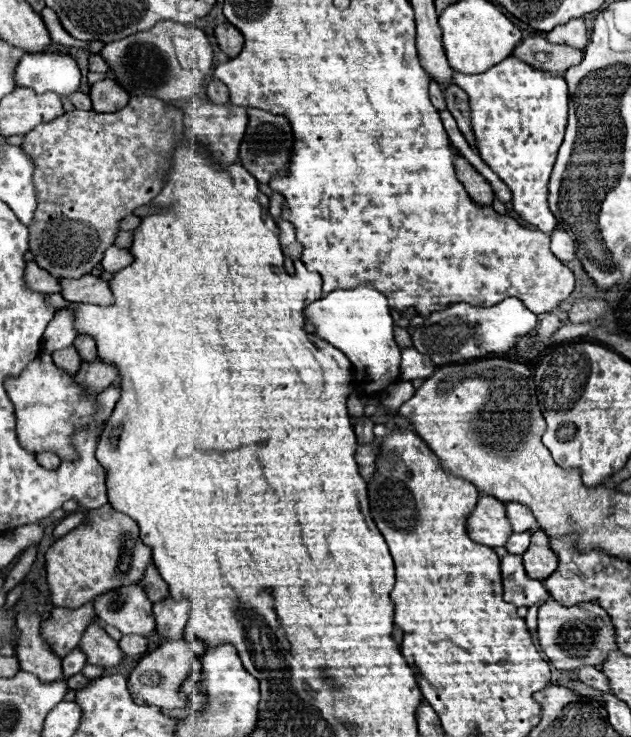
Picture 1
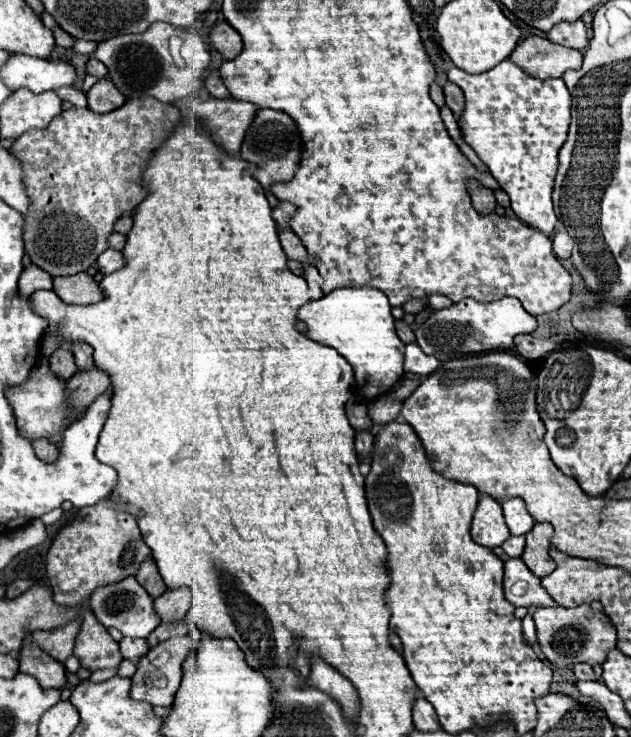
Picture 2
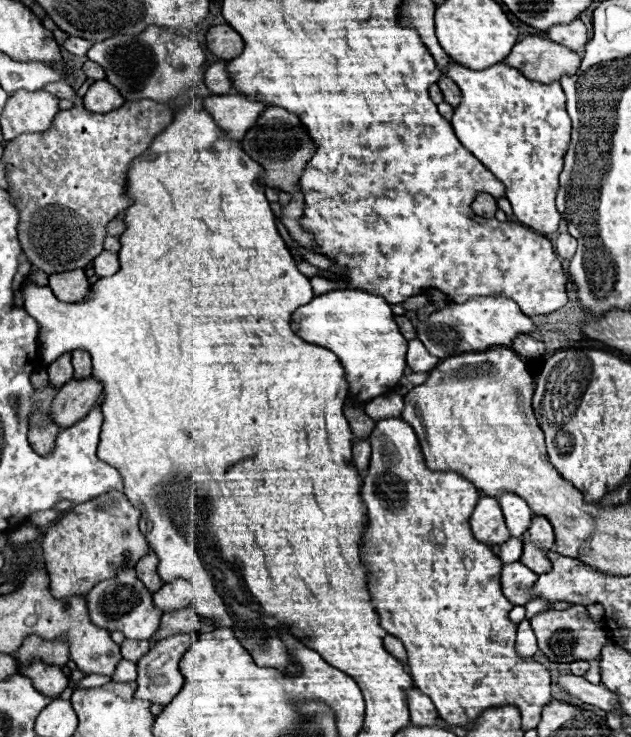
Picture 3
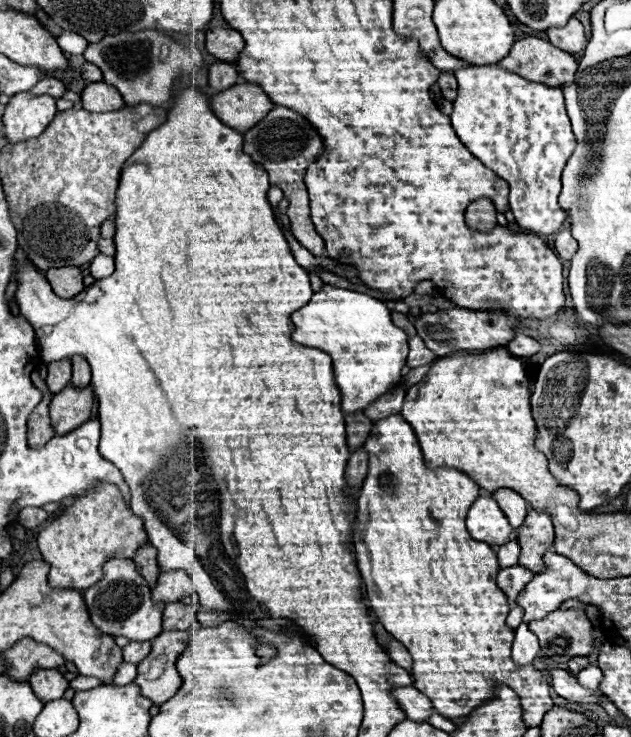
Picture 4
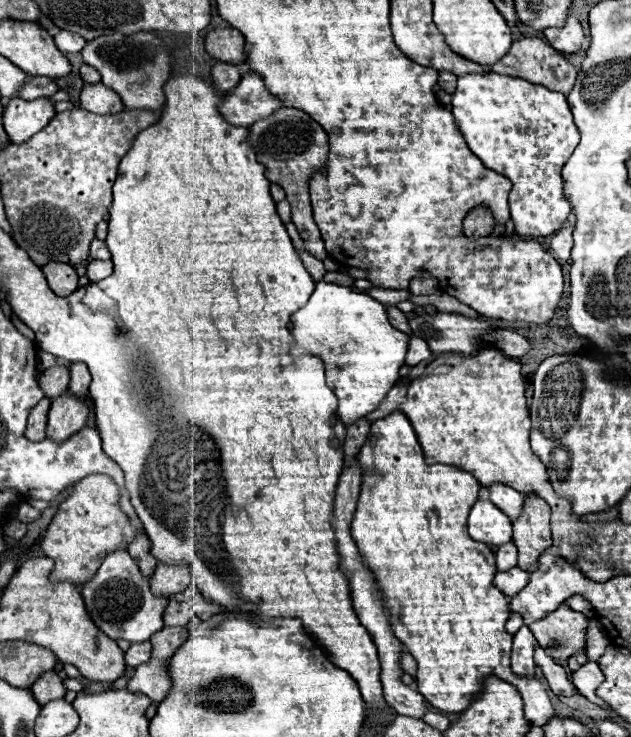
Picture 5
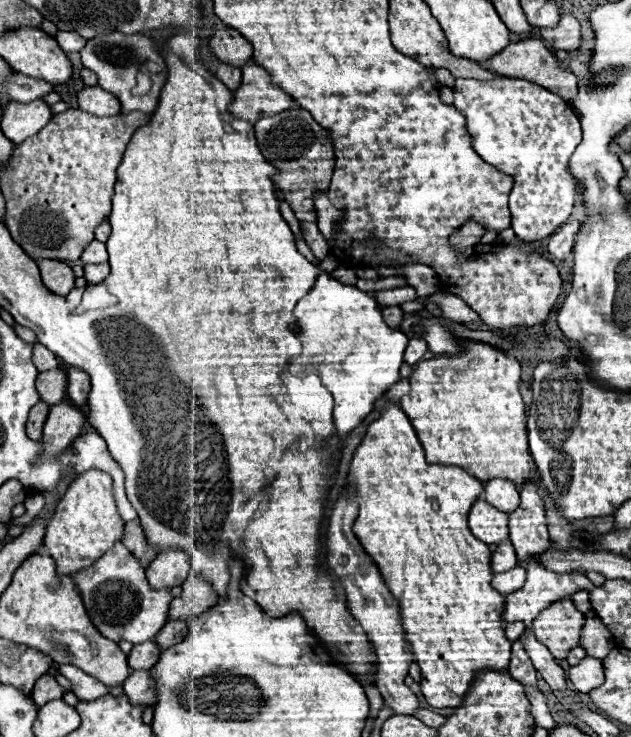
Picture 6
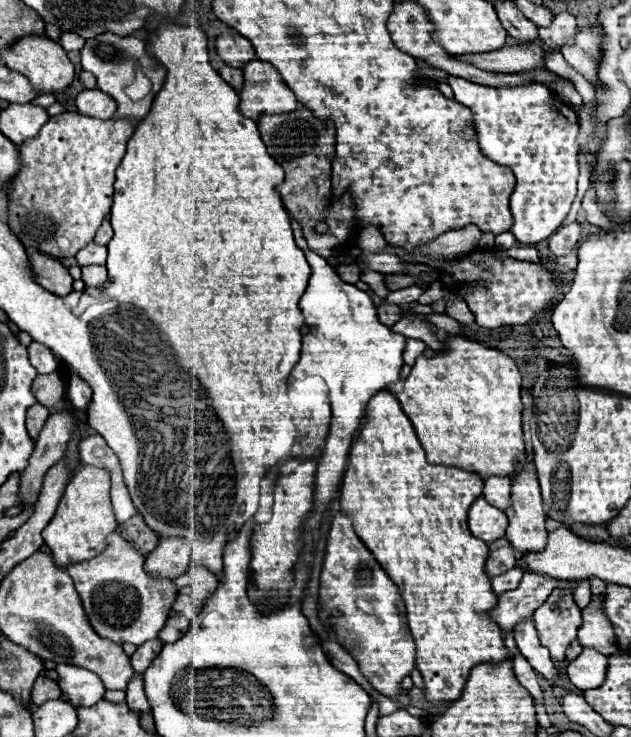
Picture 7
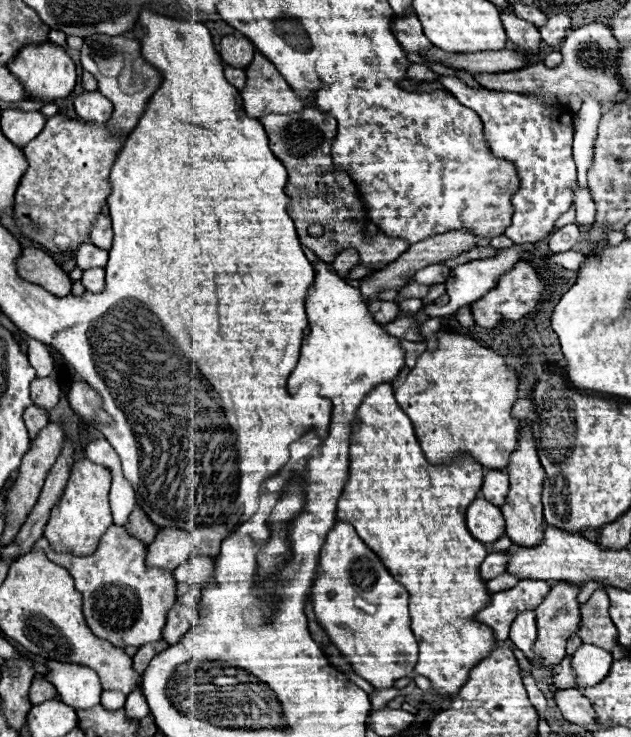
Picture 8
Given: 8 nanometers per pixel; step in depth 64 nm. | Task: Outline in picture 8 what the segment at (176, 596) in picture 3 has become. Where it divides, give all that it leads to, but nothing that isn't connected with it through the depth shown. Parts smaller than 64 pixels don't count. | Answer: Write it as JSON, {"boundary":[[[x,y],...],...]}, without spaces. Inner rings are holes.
{"boundary":[[[158,530],[154,542],[148,546],[148,556],[146,562],[150,566],[158,566],[164,570],[174,570],[182,562],[186,562],[192,554],[192,544],[190,544],[190,534],[186,530]]]}

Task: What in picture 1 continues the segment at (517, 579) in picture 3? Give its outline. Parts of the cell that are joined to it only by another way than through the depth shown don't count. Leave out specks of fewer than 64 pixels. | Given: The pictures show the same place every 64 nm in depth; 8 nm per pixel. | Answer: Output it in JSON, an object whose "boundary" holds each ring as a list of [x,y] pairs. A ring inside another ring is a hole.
{"boundary":[[[508,554],[502,558],[502,580],[504,580],[504,600],[510,604],[530,608],[550,598],[544,584],[526,574],[522,556]]]}

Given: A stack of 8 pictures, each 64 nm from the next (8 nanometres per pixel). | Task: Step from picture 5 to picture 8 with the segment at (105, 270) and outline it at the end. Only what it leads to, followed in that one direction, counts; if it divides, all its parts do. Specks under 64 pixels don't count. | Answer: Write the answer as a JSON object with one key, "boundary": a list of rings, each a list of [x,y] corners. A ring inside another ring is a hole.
{"boundary":[[[104,268],[86,270],[86,272],[82,274],[82,280],[80,280],[80,282],[84,284],[84,288],[86,288],[88,292],[94,292],[94,294],[102,292],[102,290],[106,288],[106,284],[104,284]]]}

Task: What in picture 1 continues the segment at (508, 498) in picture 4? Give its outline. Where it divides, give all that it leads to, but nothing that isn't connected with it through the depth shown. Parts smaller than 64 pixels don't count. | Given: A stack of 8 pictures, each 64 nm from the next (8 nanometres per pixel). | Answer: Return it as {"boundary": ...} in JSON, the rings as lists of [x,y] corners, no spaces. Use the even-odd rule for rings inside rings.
{"boundary":[[[506,502],[506,516],[512,524],[512,532],[522,532],[522,530],[534,530],[538,524],[536,524],[536,518],[532,516],[532,512],[520,504],[520,502]]]}

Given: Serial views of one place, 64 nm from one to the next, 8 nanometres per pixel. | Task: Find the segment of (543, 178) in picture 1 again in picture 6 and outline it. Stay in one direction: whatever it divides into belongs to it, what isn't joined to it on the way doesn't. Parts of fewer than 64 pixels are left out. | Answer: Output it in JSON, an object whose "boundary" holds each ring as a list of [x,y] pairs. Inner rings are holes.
{"boundary":[[[456,78],[454,106],[466,116],[474,150],[488,164],[514,178],[510,212],[518,240],[534,242],[554,234],[572,214],[576,198],[570,158],[582,140],[582,130],[572,106],[558,94],[520,78],[494,78],[488,82]]]}

